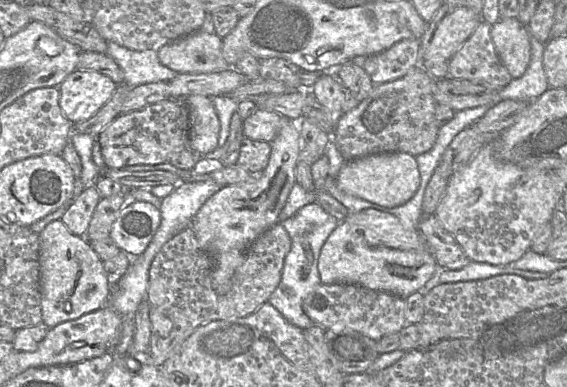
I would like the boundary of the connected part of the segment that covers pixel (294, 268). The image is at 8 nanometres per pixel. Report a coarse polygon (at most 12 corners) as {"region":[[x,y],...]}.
{"region":[[317,202],[279,222],[291,238],[267,303],[314,326],[302,302],[322,282],[321,249],[340,221]]}

